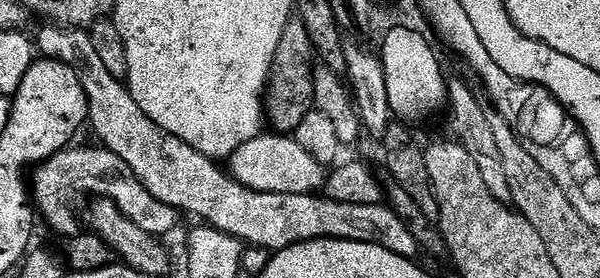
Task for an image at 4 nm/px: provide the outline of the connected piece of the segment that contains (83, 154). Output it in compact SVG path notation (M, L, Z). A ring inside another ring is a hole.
M67 147L62 152L52 155L52 159L45 161L43 165L37 166L32 173L32 201L37 212L46 220L46 225L54 233L63 233L64 238L70 239L75 236L74 229L74 209L70 204L77 199L81 193L87 193L90 199L105 199L111 201L121 211L126 218L140 231L148 231L148 235L159 239L165 238L165 233L170 233L178 225L180 214L177 209L168 207L168 203L160 203L156 195L152 195L143 187L142 183L136 179L136 175L124 164L115 153L110 153L101 147Z

